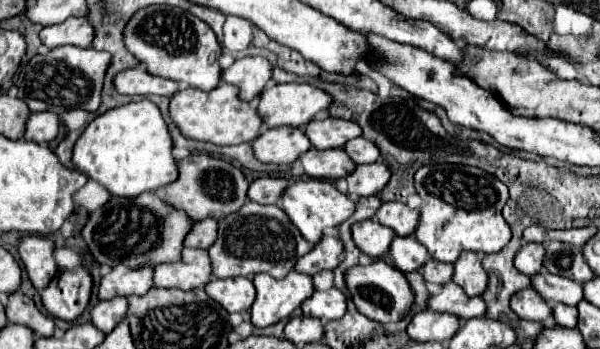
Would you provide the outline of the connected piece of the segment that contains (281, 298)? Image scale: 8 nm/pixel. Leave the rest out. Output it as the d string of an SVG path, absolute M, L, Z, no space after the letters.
M291 271L285 279L259 273L253 285L257 289L257 299L251 307L251 323L261 329L287 319L309 295L313 295L313 279L297 271Z

